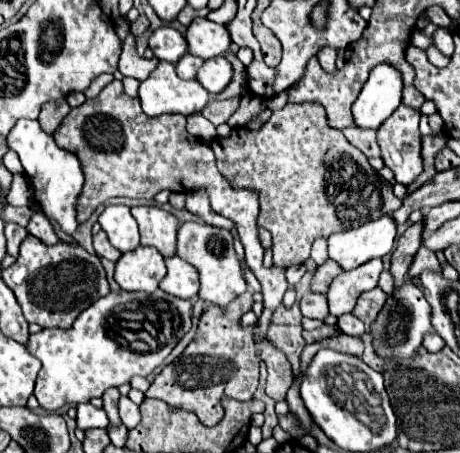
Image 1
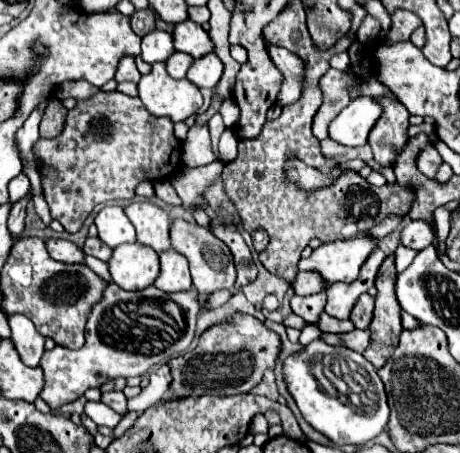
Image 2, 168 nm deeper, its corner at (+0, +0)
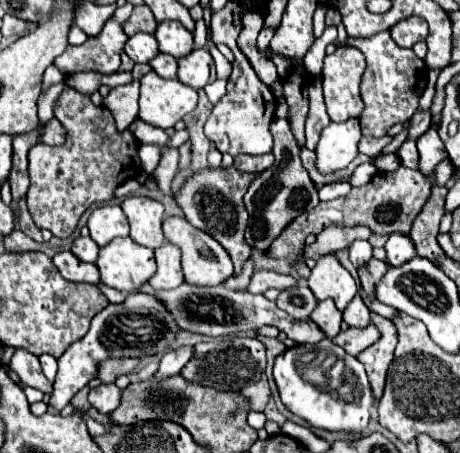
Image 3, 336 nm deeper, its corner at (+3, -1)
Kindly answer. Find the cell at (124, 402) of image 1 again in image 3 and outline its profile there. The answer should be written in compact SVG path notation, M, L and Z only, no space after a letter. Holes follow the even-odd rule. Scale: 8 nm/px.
M115 383L109 385L99 385L95 389L89 391L89 403L97 409L97 411L115 411L121 403L121 389Z

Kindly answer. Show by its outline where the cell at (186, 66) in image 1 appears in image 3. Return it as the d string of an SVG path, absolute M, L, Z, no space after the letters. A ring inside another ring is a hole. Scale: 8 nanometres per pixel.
M159 53L151 63L151 69L161 75L163 79L173 79L177 77L177 59L173 55L167 55L167 53Z

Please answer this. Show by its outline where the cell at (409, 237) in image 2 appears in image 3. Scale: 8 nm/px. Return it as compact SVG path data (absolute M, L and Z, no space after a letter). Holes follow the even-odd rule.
M391 233L389 241L385 245L385 251L387 251L387 259L389 259L387 263L393 267L399 267L401 263L405 263L417 255L417 249L413 247L411 237L405 233Z

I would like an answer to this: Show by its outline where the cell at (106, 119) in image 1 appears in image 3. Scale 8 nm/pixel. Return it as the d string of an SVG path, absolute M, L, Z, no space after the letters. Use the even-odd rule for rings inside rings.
M65 89L55 107L55 117L63 123L63 127L67 131L67 141L59 147L35 143L29 149L31 187L27 191L27 207L39 229L49 229L55 237L65 239L65 237L73 235L73 231L75 231L81 215L87 211L87 207L91 207L93 203L111 201L115 197L115 189L123 181L141 175L143 169L141 169L141 161L139 161L139 141L137 141L135 133L131 129L119 131L115 127L113 113L103 105L95 105L91 101L91 95L75 91L75 89Z

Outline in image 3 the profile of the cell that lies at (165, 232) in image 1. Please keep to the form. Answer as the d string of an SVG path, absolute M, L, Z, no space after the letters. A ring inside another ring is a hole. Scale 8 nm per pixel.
M127 197L121 203L123 213L131 225L131 239L149 249L157 249L165 243L161 223L163 205L149 197Z

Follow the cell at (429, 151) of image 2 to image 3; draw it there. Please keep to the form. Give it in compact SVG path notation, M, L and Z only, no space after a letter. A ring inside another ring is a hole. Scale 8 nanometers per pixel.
M407 139L399 151L397 151L399 159L401 159L401 165L409 167L409 169L417 169L419 167L419 155L417 155L417 147L415 147L415 141Z

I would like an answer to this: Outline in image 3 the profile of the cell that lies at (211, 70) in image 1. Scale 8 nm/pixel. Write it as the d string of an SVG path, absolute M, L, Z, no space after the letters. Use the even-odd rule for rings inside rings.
M195 49L187 57L179 59L177 79L193 89L203 89L207 83L217 79L215 63L207 49Z

